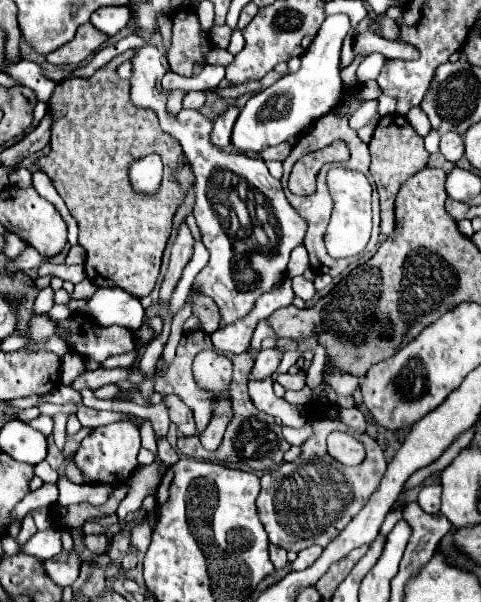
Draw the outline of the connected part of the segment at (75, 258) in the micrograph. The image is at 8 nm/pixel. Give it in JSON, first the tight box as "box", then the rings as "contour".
{"box":[66,244,86,264],"contour":[[[78,244],[72,246],[66,256],[66,264],[84,264],[84,262],[86,262],[86,252]]]}

